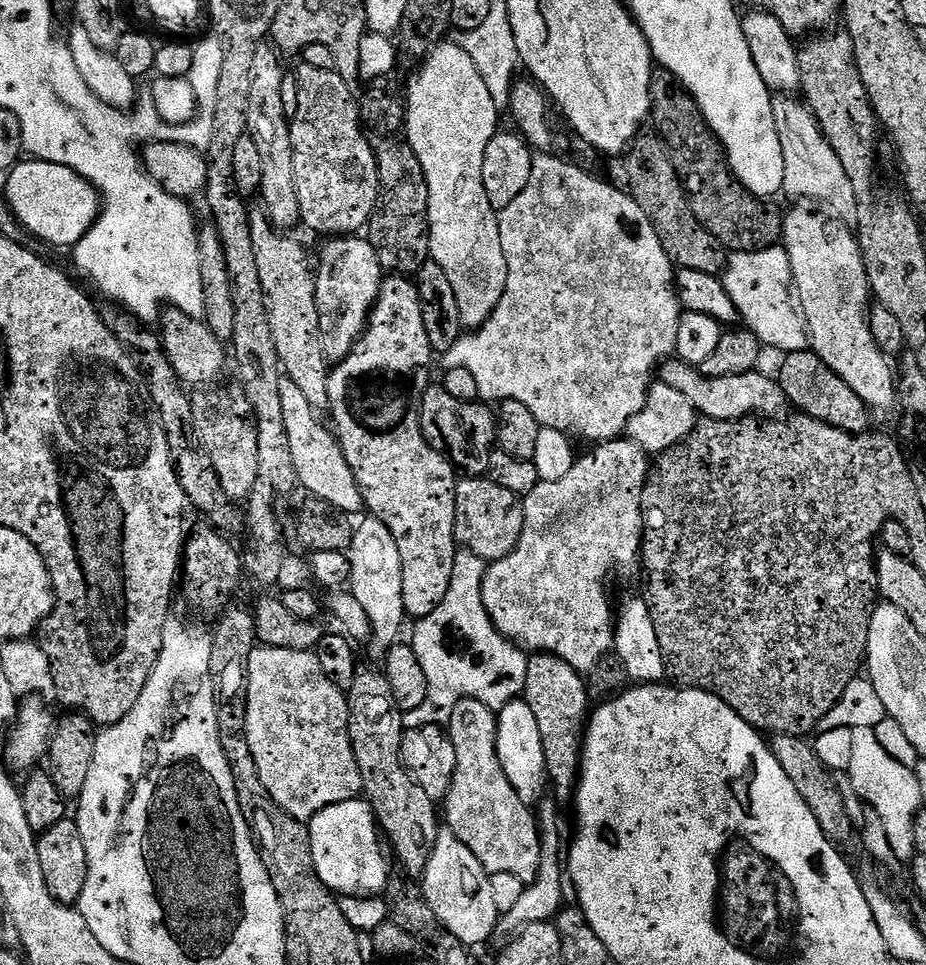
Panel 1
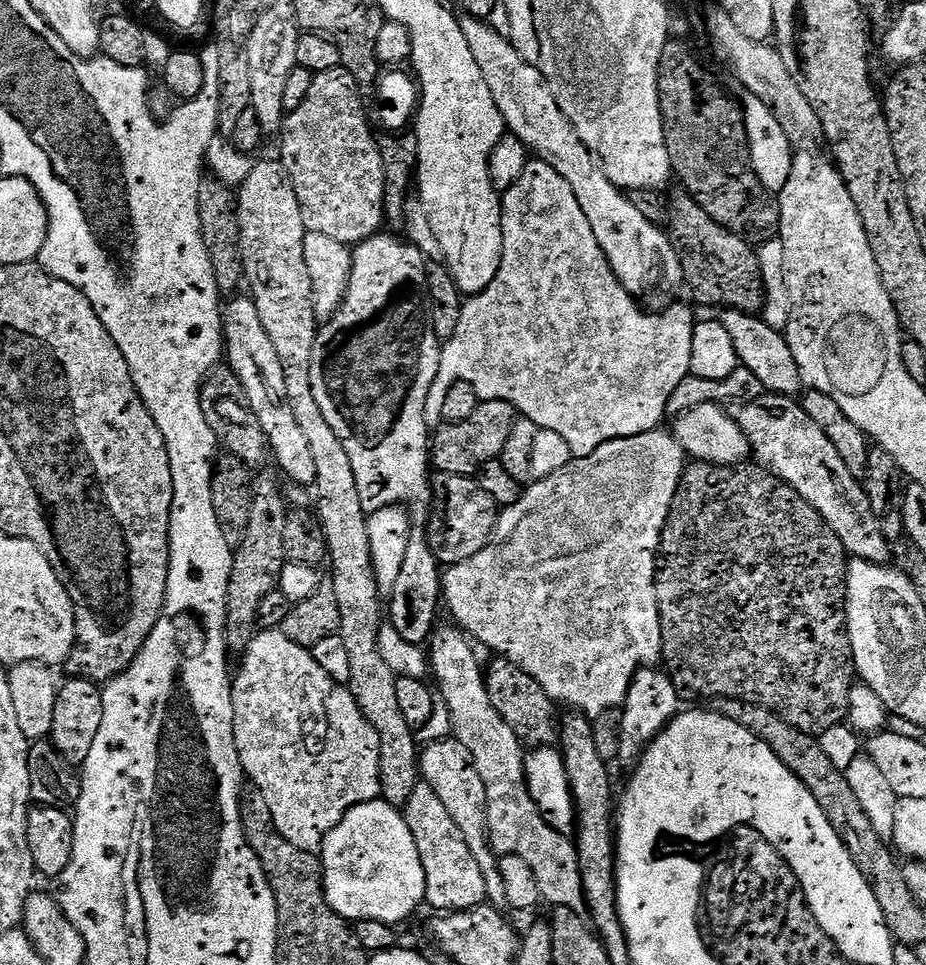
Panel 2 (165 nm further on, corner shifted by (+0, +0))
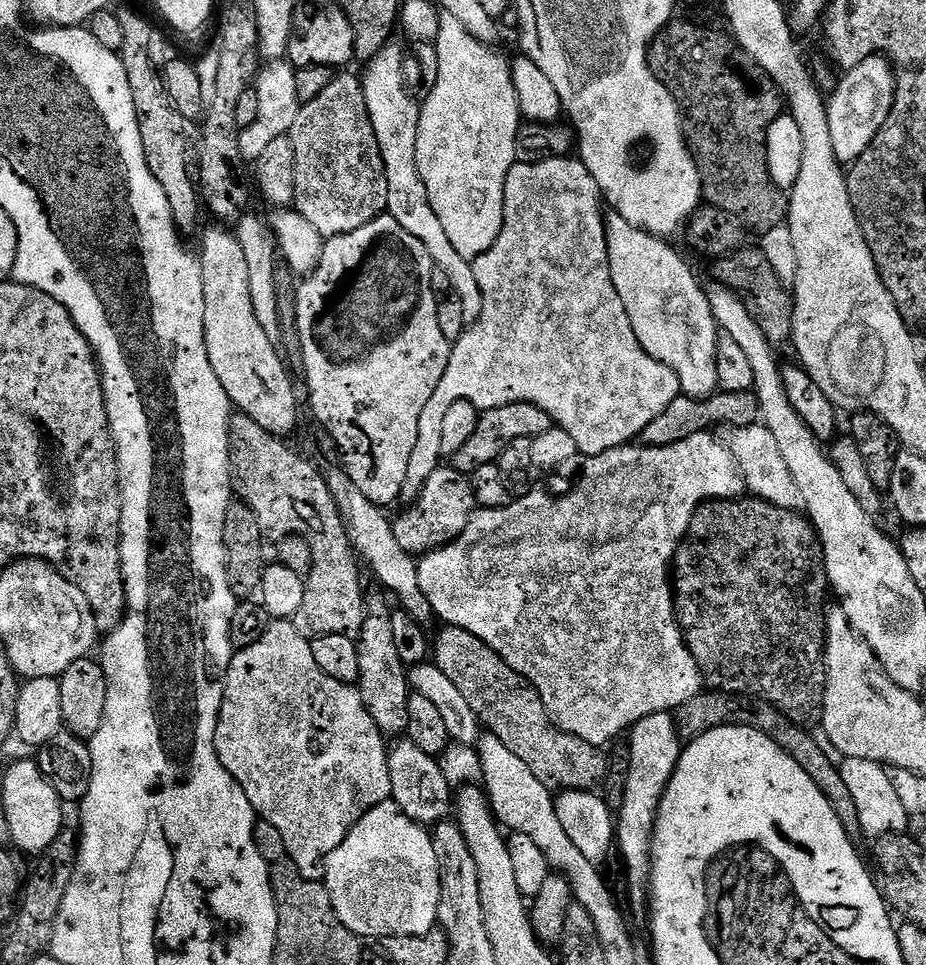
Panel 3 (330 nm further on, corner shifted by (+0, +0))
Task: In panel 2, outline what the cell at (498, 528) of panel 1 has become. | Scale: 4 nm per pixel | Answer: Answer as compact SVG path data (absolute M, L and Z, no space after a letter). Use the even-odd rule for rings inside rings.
M439 473L434 480L434 499L430 508L433 508L432 521L428 524L426 535L430 550L434 550L441 565L451 566L466 562L491 541L498 519L498 505L494 498L490 498L490 494L486 494L486 490L482 490L479 479Z

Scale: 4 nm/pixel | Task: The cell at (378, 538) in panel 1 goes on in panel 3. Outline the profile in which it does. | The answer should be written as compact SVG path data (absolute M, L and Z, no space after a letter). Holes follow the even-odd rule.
M554 156L551 158L536 158L532 164L517 162L510 170L504 187L504 221L502 222L502 234L477 260L472 261L474 278L478 278L478 290L482 290L482 314L472 324L465 327L460 339L452 344L450 362L446 366L446 374L442 374L442 382L438 382L438 390L434 390L430 402L422 409L422 418L418 418L418 443L414 445L414 451L410 453L410 467L406 470L406 482L402 482L400 500L411 502L418 498L422 486L426 486L426 478L434 474L434 470L441 467L442 457L442 422L446 419L446 410L454 406L454 402L468 400L475 408L497 408L507 404L526 402L546 410L550 414L555 427L566 430L570 438L574 438L574 446L581 457L597 456L611 448L621 448L623 444L631 444L674 402L676 396L681 395L678 374L670 370L662 362L650 358L646 350L642 350L642 342L634 334L634 326L630 326L630 318L626 318L626 306L622 306L622 298L618 298L618 290L614 290L614 278L610 278L610 258L606 250L606 208L602 203L602 193L598 182L586 170L586 166L578 158L568 156Z

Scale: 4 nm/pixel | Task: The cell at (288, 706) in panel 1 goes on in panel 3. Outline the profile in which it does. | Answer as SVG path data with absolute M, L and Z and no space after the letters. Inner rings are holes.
M273 620L266 630L266 634L262 634L262 638L258 638L258 642L254 642L254 646L241 648L233 655L228 667L228 676L224 679L224 697L216 731L218 758L222 762L222 766L226 766L226 770L230 770L230 774L238 782L238 786L242 786L242 790L246 790L246 798L250 798L250 806L256 812L257 817L270 822L270 826L274 826L274 830L278 830L278 834L282 834L282 842L286 842L286 850L290 854L294 866L298 866L298 874L302 874L302 878L323 881L324 864L328 860L328 856L334 854L334 850L338 850L338 846L342 846L346 834L350 834L353 826L374 806L392 799L390 770L388 769L389 749L384 748L384 744L386 744L386 737L378 730L374 718L370 718L360 697L359 687L343 684L322 674L322 670L318 670L318 662L314 662L312 640L298 634L298 630L291 620Z

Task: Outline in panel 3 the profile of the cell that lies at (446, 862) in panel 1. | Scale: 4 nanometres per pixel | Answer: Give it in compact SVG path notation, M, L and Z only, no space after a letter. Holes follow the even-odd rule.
M407 738L397 744L400 745L388 753L392 799L418 824L435 826L445 823L454 812L454 790L446 782L446 774L442 774L439 759L426 754L426 750L418 750L418 746L414 746Z

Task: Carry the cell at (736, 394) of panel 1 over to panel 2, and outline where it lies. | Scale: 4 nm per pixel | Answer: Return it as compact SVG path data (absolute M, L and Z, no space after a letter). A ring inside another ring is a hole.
M765 394L737 408L740 409L734 412L736 425L746 434L755 459L814 506L834 534L838 534L849 557L887 565L893 545L882 534L878 518L874 518L863 483L846 470L846 462L842 462L838 450L834 450L834 442L830 442L818 422L806 414L803 403L790 396Z

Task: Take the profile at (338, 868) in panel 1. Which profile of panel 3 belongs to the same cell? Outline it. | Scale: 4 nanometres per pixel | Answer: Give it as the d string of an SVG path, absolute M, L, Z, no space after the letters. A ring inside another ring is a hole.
M393 799L374 806L353 826L350 834L346 834L342 846L338 846L338 850L334 850L334 854L330 854L324 864L322 883L328 887L330 902L334 902L334 910L338 914L338 918L342 918L345 926L361 938L367 938L367 936L380 936L379 938L390 936L424 936L437 927L436 915L438 914L438 902L440 901L440 867L438 866L438 858L434 854L434 842L432 841L429 829L425 825L418 824L415 820L410 819Z

